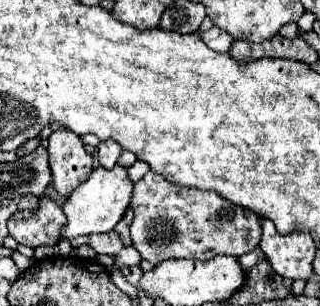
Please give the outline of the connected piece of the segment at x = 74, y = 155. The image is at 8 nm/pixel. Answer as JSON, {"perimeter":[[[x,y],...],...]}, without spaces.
{"perimeter":[[[56,129],[48,139],[48,155],[54,189],[68,197],[92,173],[92,157],[86,153],[80,135],[68,129]]]}

